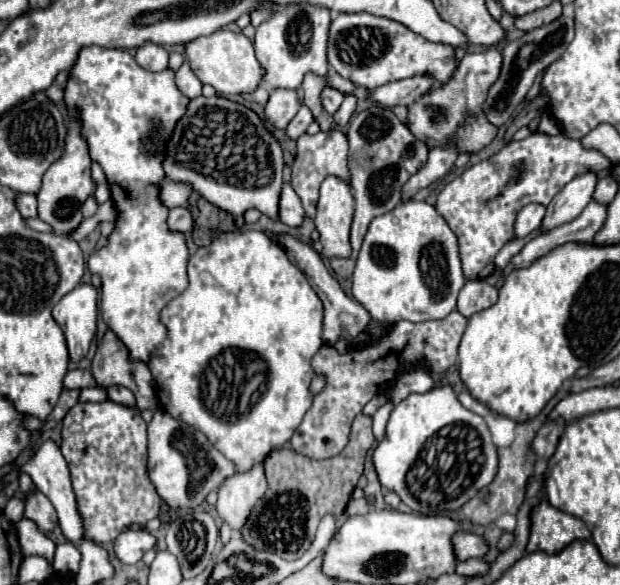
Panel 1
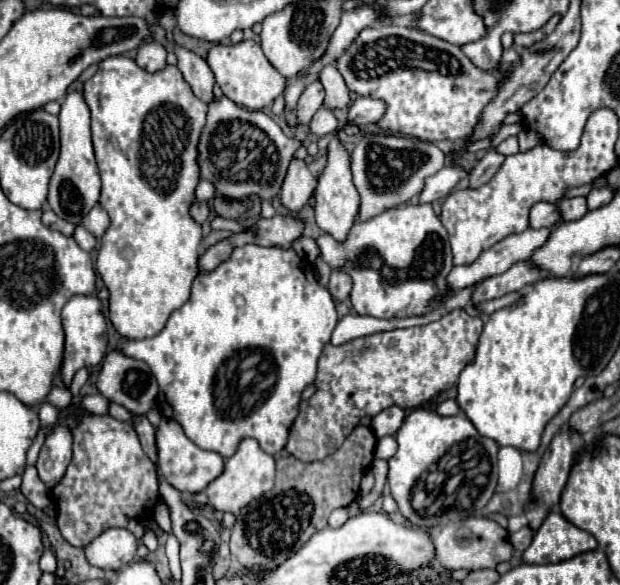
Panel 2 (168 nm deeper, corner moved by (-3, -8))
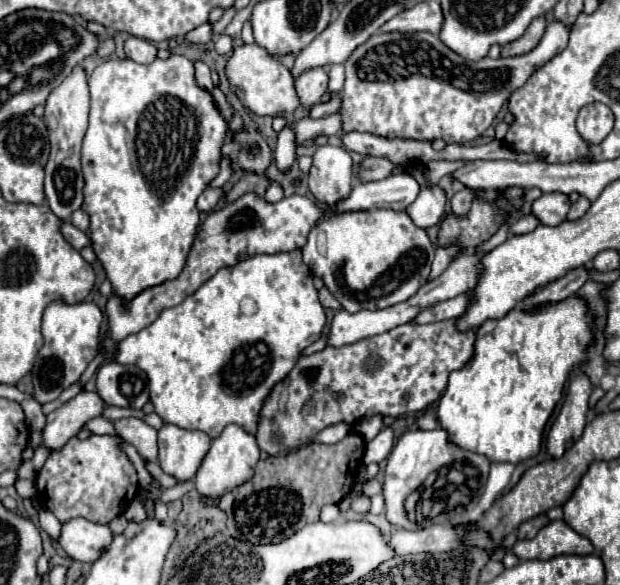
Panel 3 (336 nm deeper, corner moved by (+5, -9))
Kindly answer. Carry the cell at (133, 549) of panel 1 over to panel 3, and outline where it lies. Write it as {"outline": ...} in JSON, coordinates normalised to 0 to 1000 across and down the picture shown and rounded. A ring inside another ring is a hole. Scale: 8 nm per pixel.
{"outline":[[[118,885],[98,899],[95,930],[98,937],[127,961],[153,961],[163,950],[163,940],[182,923],[176,899],[144,892],[137,885]]]}

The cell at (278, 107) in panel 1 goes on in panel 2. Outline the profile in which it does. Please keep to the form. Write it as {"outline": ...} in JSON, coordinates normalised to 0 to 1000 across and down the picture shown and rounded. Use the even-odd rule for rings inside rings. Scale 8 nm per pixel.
{"outline":[[[508,138],[505,145],[498,145],[492,152],[492,159],[482,166],[479,173],[479,200],[482,200],[482,214],[492,214],[502,207],[502,200],[508,197],[508,190],[521,179],[524,169],[524,156],[518,138]]]}

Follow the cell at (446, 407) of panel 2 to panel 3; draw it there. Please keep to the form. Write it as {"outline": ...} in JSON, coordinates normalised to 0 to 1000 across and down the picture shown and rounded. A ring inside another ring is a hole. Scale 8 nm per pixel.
{"outline":[[[689,701],[689,704],[673,718],[673,725],[676,725],[676,732],[682,732],[682,735],[698,735],[698,732],[708,728],[708,718],[705,718],[705,708],[702,708],[698,701]]]}

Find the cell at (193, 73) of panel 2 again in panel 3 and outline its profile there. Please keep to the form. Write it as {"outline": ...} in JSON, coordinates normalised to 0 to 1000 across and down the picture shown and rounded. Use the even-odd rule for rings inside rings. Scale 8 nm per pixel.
{"outline":[[[318,103],[318,106],[311,106],[311,116],[315,116],[315,140],[318,140],[318,147],[324,147],[327,154],[340,154],[344,144],[340,144],[340,120],[337,120],[337,113]]]}

